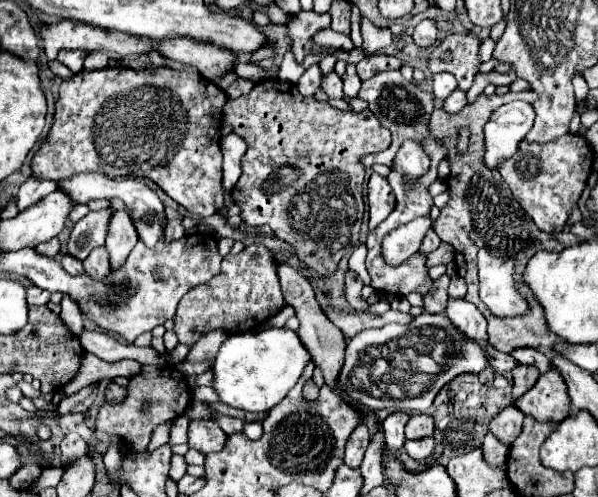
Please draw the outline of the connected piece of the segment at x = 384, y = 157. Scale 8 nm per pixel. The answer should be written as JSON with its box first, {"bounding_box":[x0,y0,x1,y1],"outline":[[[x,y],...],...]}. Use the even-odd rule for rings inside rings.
{"bounding_box":[359,70,445,186],"outline":[[[389,70],[389,72],[383,72],[383,74],[377,74],[375,78],[371,80],[365,80],[361,84],[361,90],[359,90],[359,98],[365,100],[369,104],[369,110],[379,118],[379,122],[389,128],[389,132],[393,134],[393,142],[387,150],[379,152],[379,154],[369,154],[363,158],[363,164],[365,166],[373,166],[373,164],[385,164],[389,168],[393,168],[393,160],[395,160],[395,154],[397,150],[401,148],[403,142],[407,140],[415,140],[419,142],[427,156],[431,158],[431,166],[427,170],[427,174],[423,174],[421,178],[415,178],[415,184],[419,186],[429,186],[437,180],[437,164],[445,158],[445,148],[439,146],[431,136],[429,136],[429,130],[427,130],[427,122],[429,122],[429,116],[433,112],[433,96],[423,92],[419,86],[415,84],[405,84],[403,82],[403,76],[399,70]]]}

